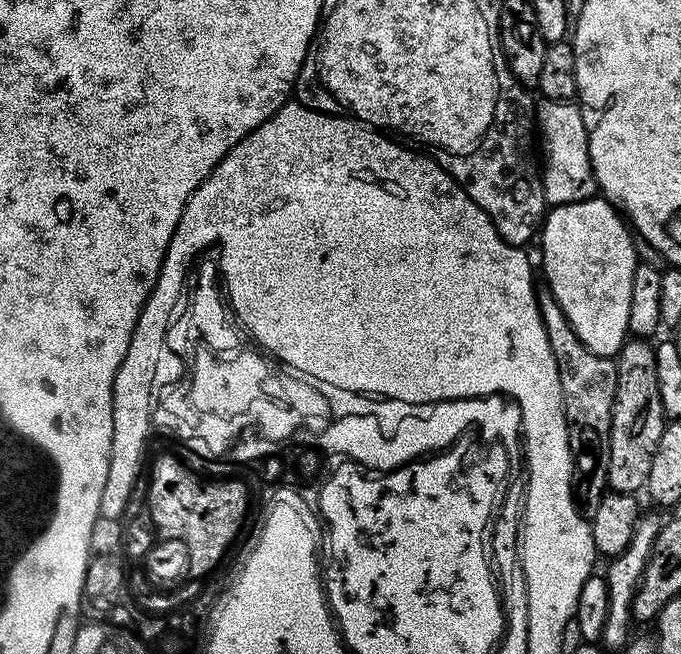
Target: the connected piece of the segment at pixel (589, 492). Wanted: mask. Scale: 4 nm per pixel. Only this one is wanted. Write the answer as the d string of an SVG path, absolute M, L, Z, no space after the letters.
M541 291L536 301L540 307L546 338L550 342L558 366L560 389L564 395L564 417L574 429L575 439L581 440L581 444L578 444L579 451L574 456L574 468L579 473L578 483L574 488L574 499L580 509L580 515L590 518L598 510L600 497L606 491L606 476L601 470L607 469L608 466L608 439L616 393L616 366L609 357L594 354L578 339L551 292Z

